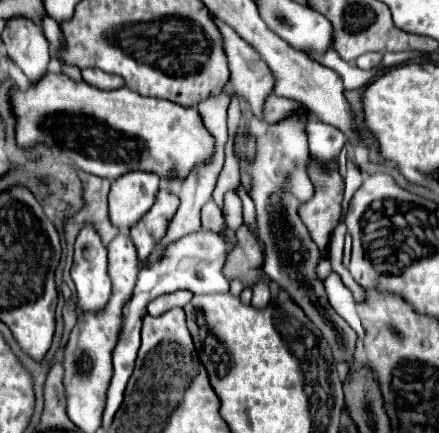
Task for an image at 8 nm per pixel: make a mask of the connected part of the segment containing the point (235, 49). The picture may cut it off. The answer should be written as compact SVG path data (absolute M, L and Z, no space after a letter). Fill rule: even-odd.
M212 17L220 35L222 35L222 47L224 47L224 53L226 53L226 59L228 59L228 69L230 69L230 85L232 85L232 91L240 97L244 97L250 107L252 107L252 113L258 121L264 119L262 115L262 109L264 109L264 103L266 103L266 97L274 93L274 75L270 71L270 67L262 61L262 57L256 53L256 49L252 45L248 45L230 25L226 25L224 21L220 21L218 17Z

